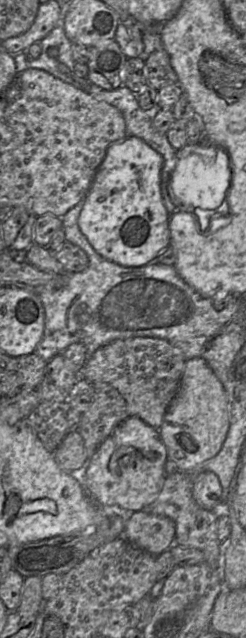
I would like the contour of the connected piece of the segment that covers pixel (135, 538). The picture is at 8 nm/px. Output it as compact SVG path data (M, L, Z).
M136 511L126 522L123 536L130 544L157 557L173 546L175 524L168 517Z

